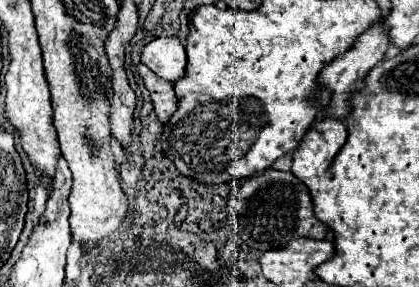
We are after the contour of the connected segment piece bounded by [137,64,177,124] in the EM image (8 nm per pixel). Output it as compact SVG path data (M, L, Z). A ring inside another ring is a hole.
M139 64L137 66L143 82L145 82L145 88L151 92L151 100L153 100L153 110L159 118L159 122L167 124L169 118L175 114L177 110L177 96L175 96L175 90L173 90L173 84L159 78L153 70L149 70L145 64Z

